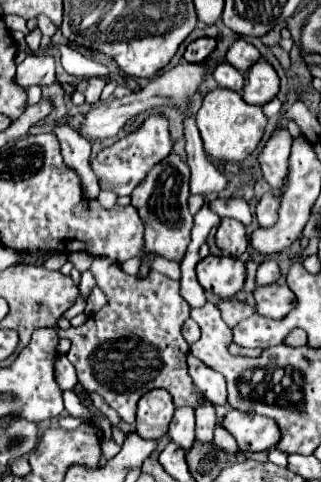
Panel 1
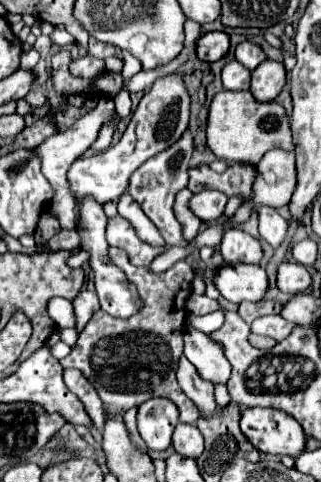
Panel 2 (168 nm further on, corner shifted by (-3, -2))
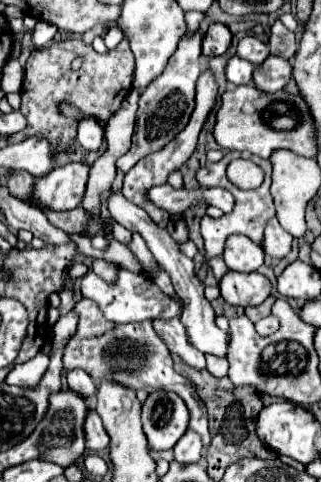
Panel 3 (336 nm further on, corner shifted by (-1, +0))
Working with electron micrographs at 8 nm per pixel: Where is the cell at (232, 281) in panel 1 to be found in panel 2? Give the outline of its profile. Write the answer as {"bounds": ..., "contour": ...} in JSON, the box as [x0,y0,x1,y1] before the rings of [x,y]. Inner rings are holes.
{"bounds":[213,264,267,302],"contour":[[[227,264],[215,272],[213,278],[217,290],[229,302],[257,302],[267,290],[267,274],[261,266],[251,264]]]}

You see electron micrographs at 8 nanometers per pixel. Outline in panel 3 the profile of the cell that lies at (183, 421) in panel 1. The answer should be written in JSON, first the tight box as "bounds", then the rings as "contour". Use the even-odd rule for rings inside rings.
{"bounds":[173,430,203,464],"contour":[[[187,430],[183,434],[183,438],[173,448],[175,460],[181,462],[181,464],[195,464],[195,462],[199,462],[201,460],[201,446],[203,446],[201,438],[195,432]]]}

